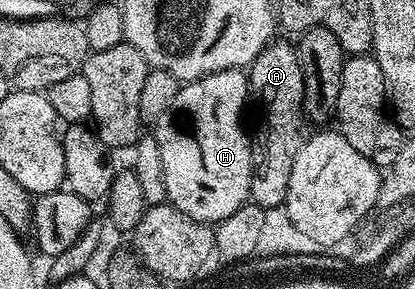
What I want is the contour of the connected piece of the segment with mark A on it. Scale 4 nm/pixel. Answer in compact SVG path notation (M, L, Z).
M281 38L271 42L248 65L248 92L253 99L255 96L262 100L263 112L258 133L252 136L254 173L250 175L250 200L267 210L281 209L286 202L293 163L304 141L304 74L300 70L297 47L293 43L285 44Z

